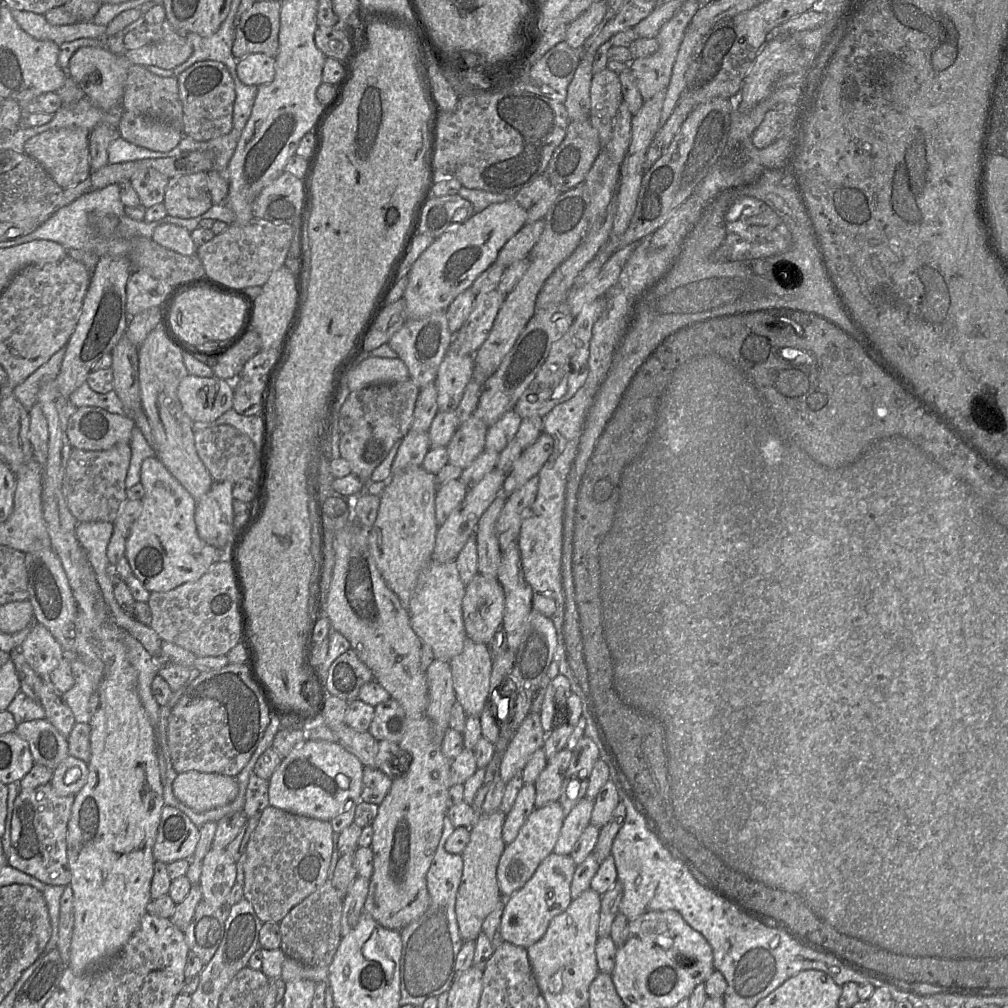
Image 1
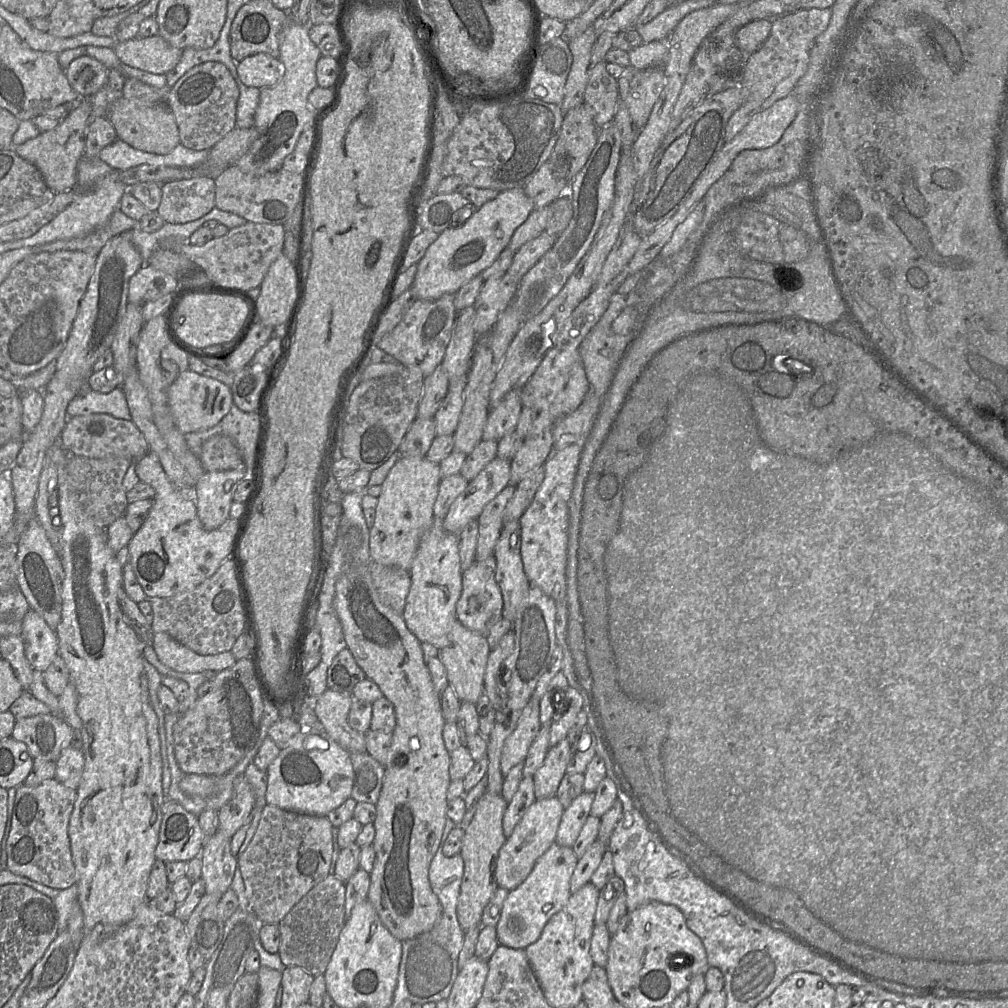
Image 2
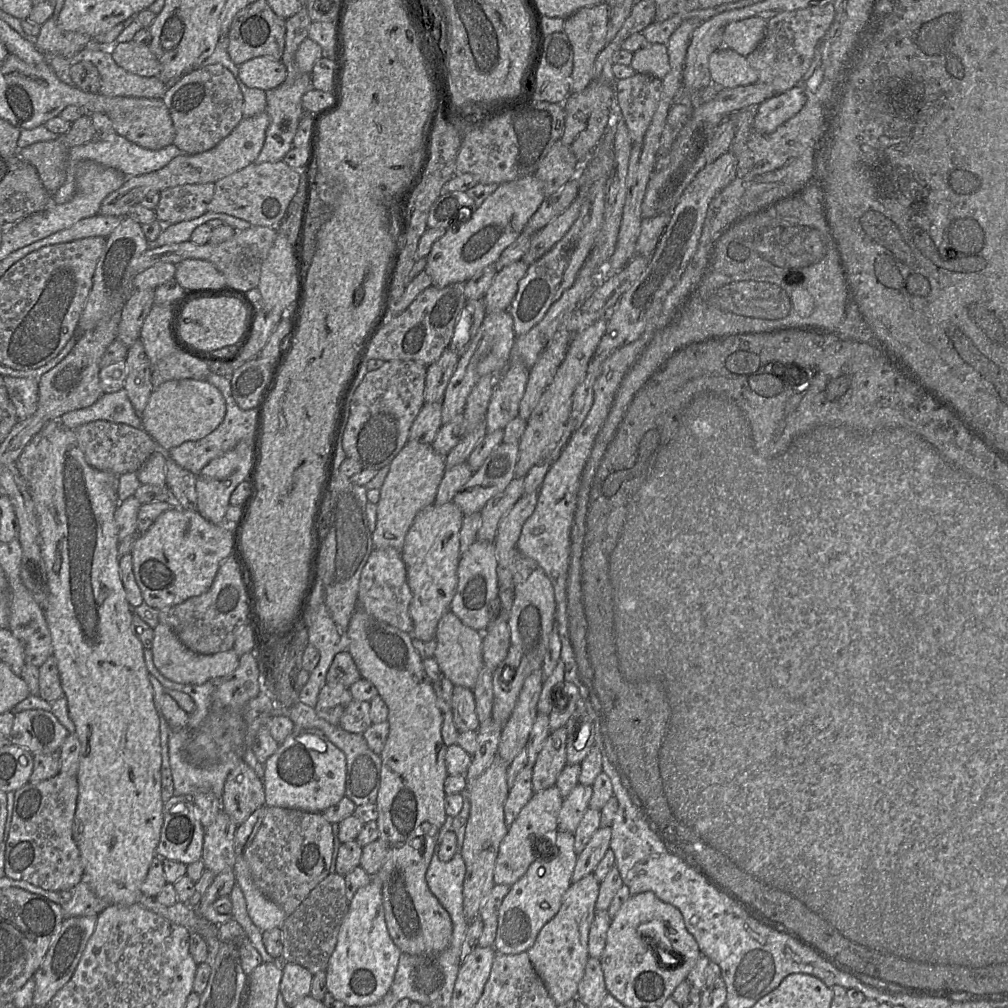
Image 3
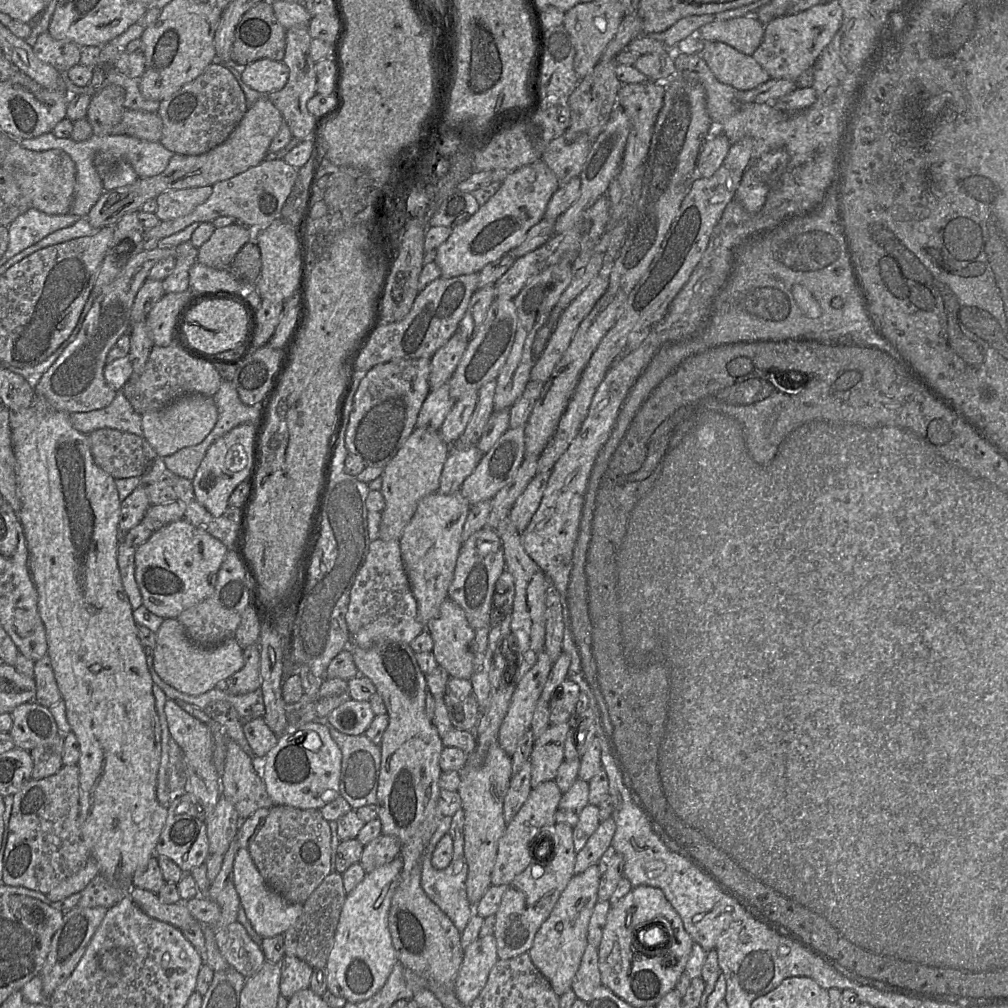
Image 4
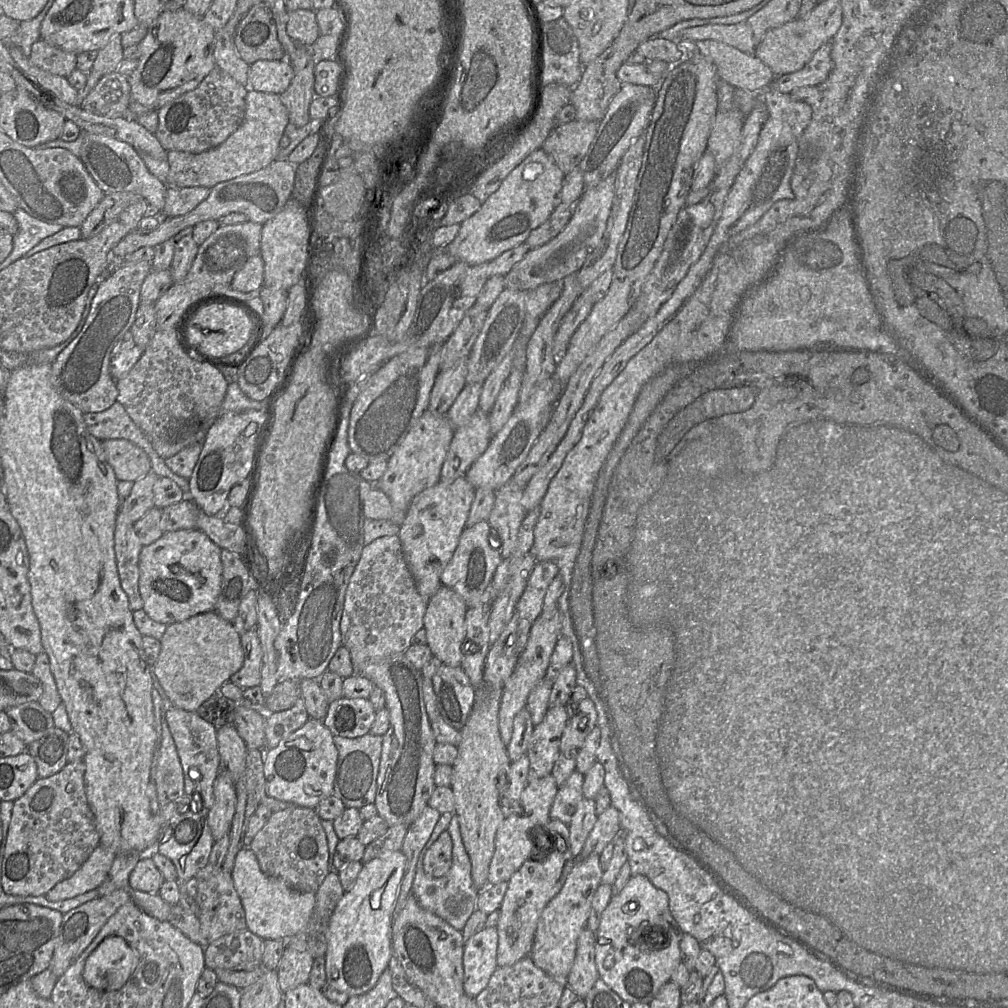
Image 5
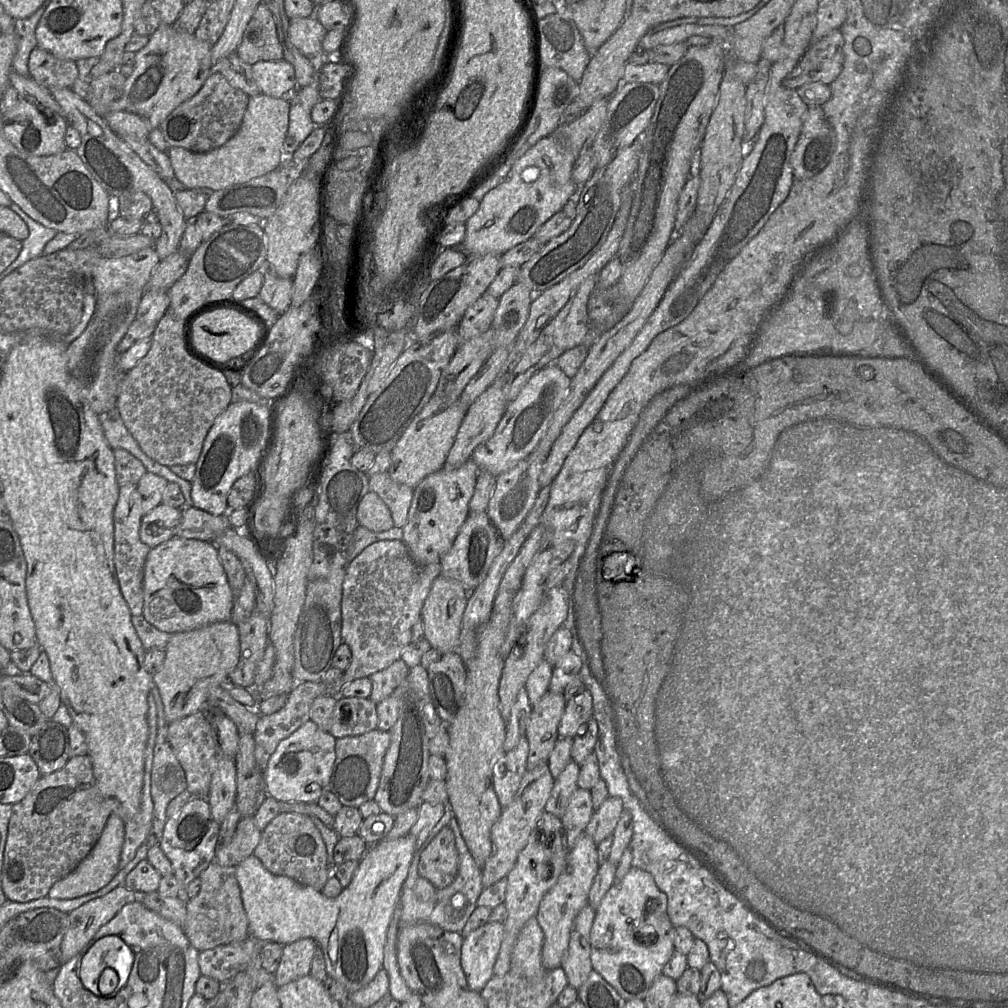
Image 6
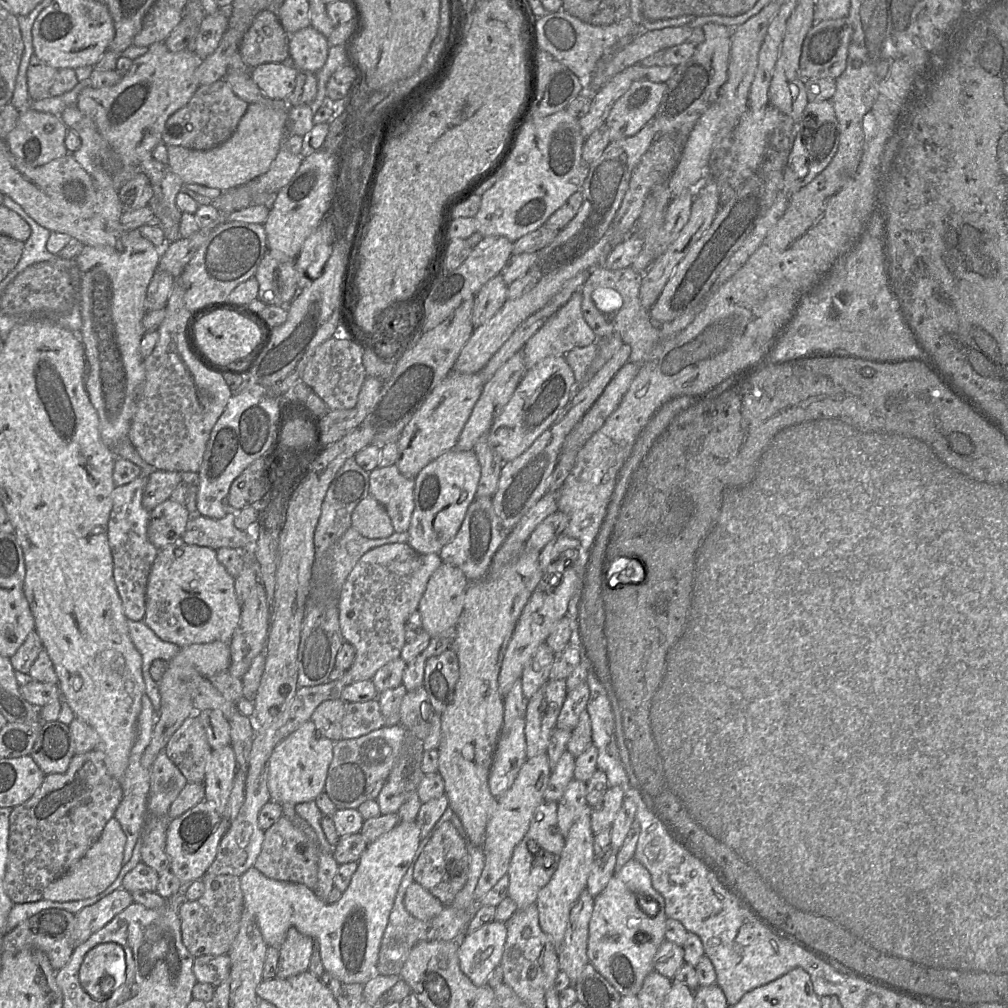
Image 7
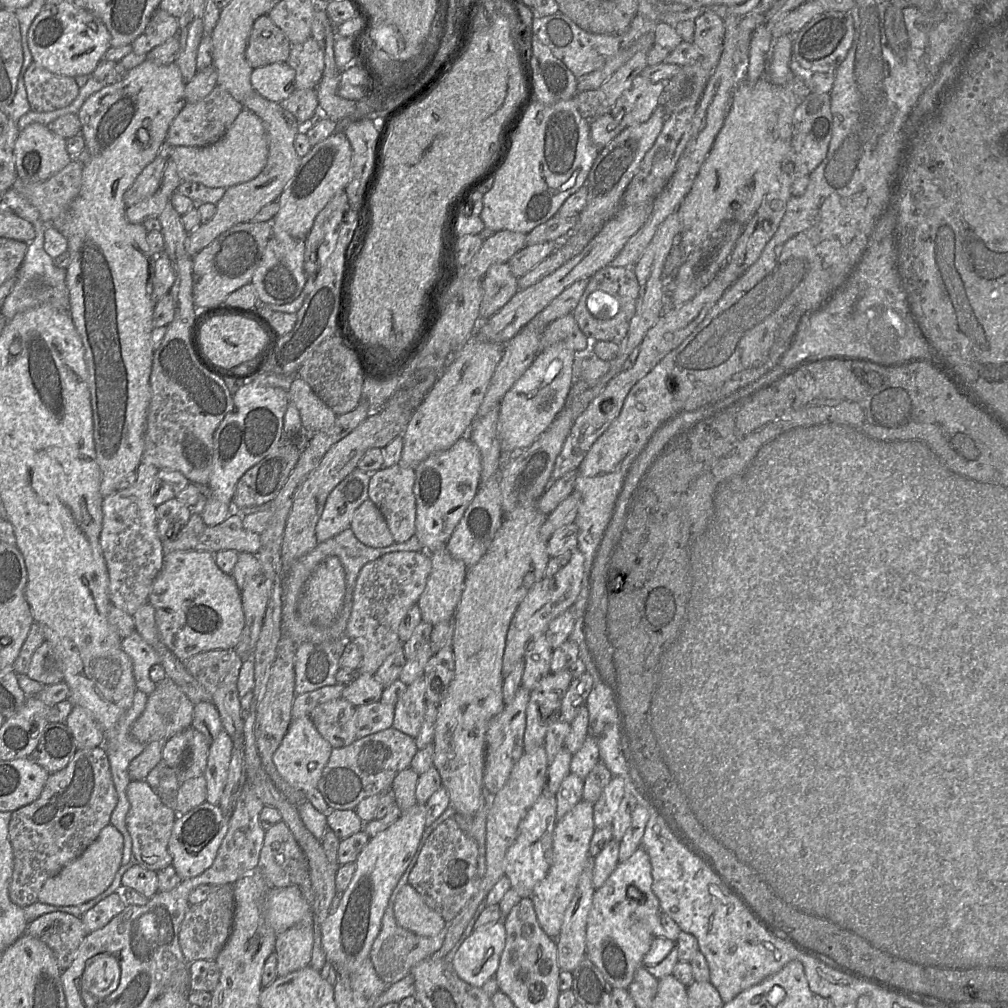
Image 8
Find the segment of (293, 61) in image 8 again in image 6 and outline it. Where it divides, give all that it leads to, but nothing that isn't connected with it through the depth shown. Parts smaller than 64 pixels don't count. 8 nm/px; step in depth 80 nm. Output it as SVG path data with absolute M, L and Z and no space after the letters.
M315 16L295 18L289 23L289 37L299 51L318 61L324 58L322 42L327 31Z

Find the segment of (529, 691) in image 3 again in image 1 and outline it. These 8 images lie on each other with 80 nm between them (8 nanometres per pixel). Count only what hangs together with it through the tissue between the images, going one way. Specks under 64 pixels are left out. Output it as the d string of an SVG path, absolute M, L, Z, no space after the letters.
M530 712L513 734L502 756L499 775L505 784L523 770L534 752L543 748L546 736L540 713Z

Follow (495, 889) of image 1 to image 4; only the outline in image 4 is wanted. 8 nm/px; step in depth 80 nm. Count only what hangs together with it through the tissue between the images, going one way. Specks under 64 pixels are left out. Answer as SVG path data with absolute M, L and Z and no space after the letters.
M494 743L490 745L488 751L474 749L459 771L461 781L457 792L464 812L464 856L468 865L466 892L469 902L475 907L492 885L491 874L496 861L498 843L507 825L503 803L512 778L512 759L499 743Z

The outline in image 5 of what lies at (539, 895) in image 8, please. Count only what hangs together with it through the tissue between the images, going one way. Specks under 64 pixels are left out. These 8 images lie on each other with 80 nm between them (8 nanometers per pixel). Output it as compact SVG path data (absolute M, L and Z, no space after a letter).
M600 855L577 858L562 889L546 905L539 918L530 957L539 968L561 984L567 984L576 956L578 938L587 927L592 900L601 884L603 872Z

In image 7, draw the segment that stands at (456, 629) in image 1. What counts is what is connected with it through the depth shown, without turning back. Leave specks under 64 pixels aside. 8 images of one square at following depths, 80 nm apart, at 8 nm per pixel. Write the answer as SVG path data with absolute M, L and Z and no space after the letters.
M450 450L430 462L415 477L414 510L408 544L420 554L437 553L459 531L467 510L476 498L481 466L474 450Z

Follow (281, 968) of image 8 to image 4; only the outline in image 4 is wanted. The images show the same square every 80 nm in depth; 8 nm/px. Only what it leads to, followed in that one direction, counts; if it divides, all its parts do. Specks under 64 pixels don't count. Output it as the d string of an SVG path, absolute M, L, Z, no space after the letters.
M284 956L280 968L280 994L286 999L300 990L310 988L313 968L307 963L293 956Z

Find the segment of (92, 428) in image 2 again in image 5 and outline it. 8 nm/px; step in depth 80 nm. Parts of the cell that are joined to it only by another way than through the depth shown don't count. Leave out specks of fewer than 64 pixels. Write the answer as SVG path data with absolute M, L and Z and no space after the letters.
M103 440L102 448L118 480L135 482L151 472L147 453L129 440Z

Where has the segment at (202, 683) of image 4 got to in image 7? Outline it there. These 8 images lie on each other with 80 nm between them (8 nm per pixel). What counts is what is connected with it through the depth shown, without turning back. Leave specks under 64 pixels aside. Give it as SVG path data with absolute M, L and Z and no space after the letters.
M219 640L184 646L180 648L177 655L168 661L165 673L157 682L160 693L160 710L158 720L154 725L151 741L141 757L141 765L144 768L151 769L157 755L161 750L165 749L172 734L188 717L195 714L195 708L189 690L189 682L192 677L203 676L209 679L227 670L230 664L230 644Z

